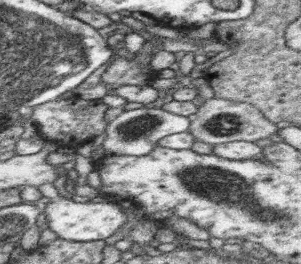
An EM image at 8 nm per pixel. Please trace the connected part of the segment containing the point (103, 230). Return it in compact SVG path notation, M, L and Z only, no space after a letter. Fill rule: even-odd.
M45 183L38 187L43 197L50 199L51 202L45 208L49 229L57 234L58 237L70 241L95 241L109 238L111 232L118 230L126 222L128 214L118 206L117 202L74 202L73 200L63 199L59 195L54 184Z

